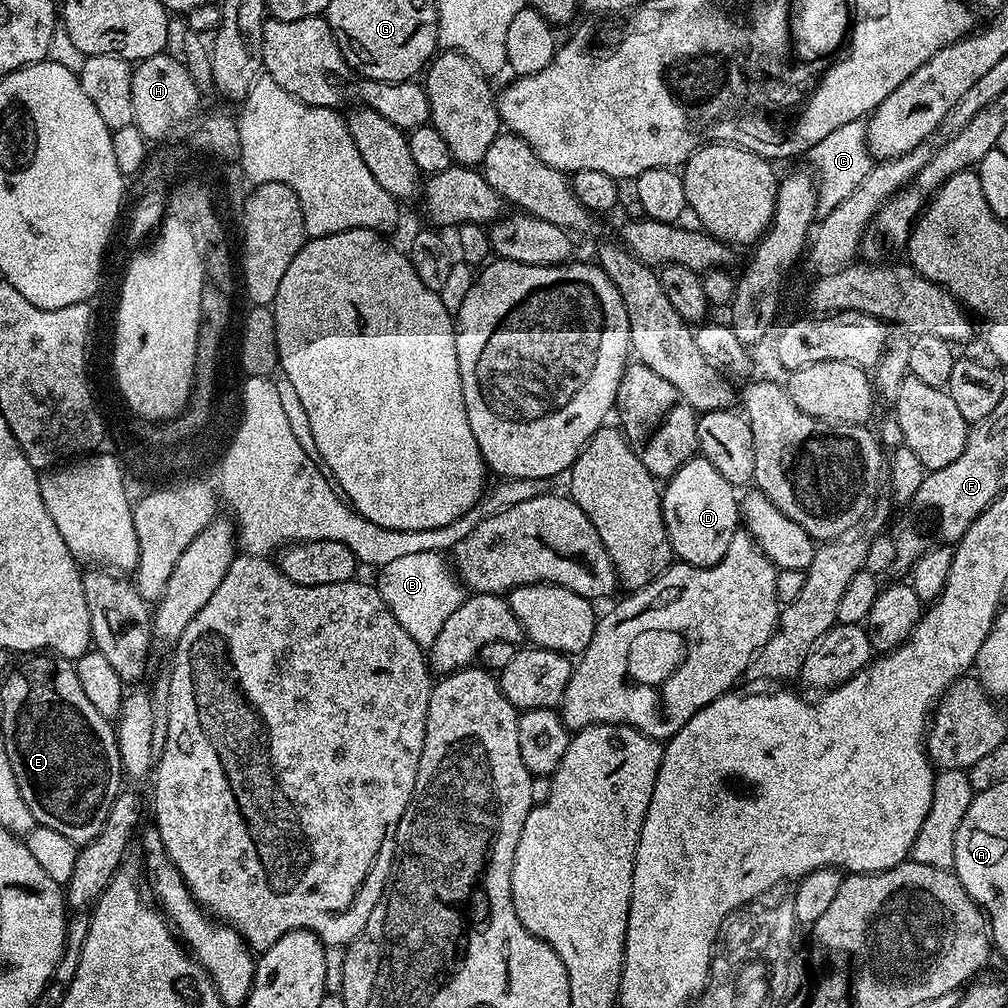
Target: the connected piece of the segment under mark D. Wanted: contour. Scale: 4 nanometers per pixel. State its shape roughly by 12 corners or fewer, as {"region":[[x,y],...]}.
{"region":[[699,454],[660,498],[683,563],[722,562],[742,520],[733,484]]}

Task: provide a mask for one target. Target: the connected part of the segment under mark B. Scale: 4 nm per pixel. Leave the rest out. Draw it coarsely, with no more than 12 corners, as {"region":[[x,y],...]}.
{"region":[[438,552],[409,554],[374,583],[398,626],[431,649],[466,589]]}

